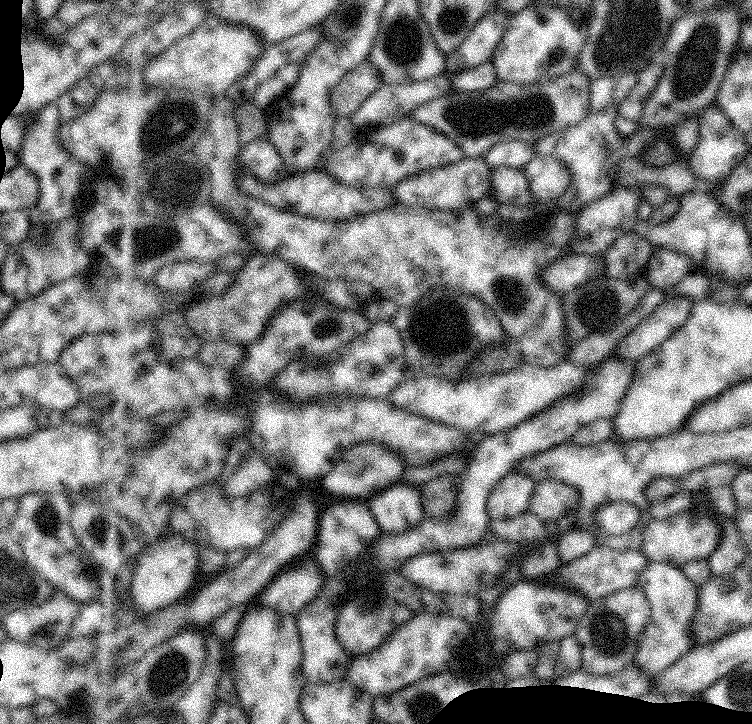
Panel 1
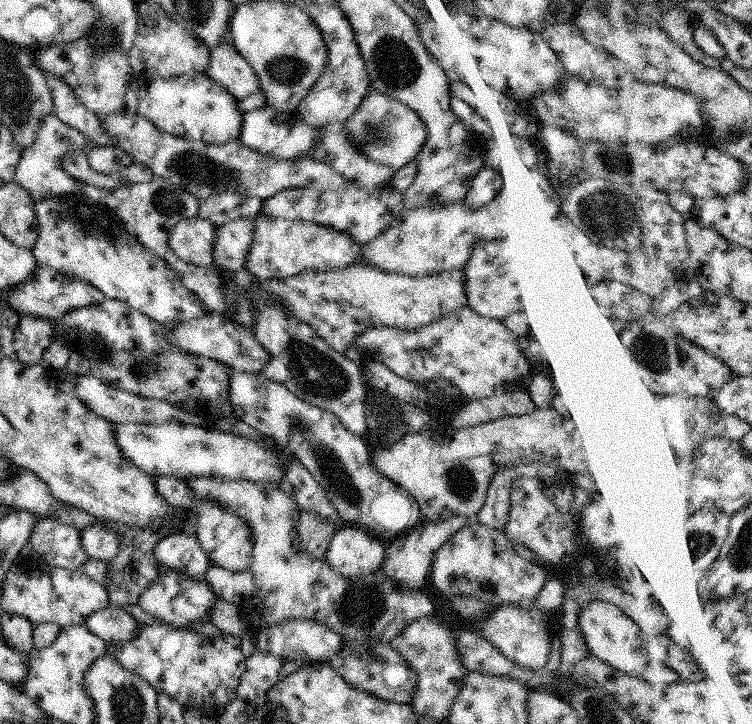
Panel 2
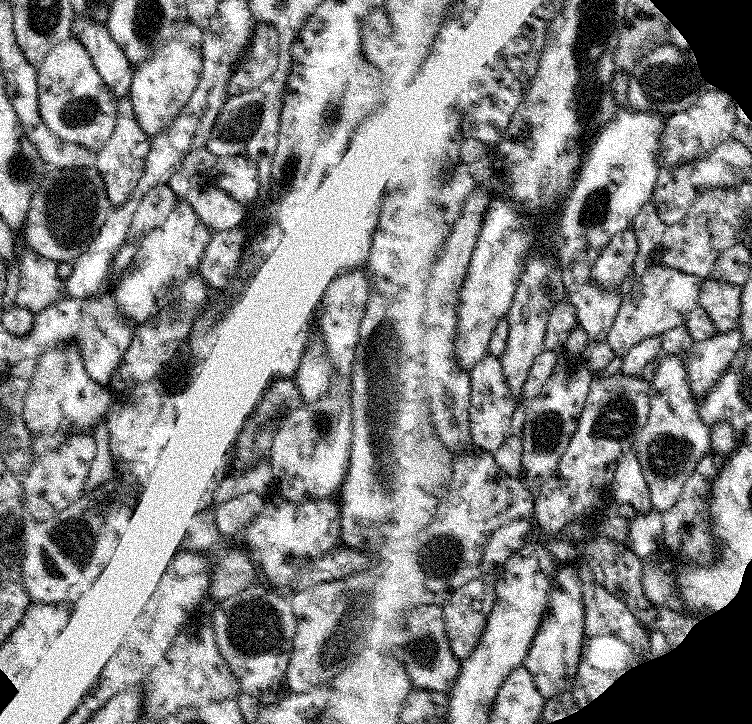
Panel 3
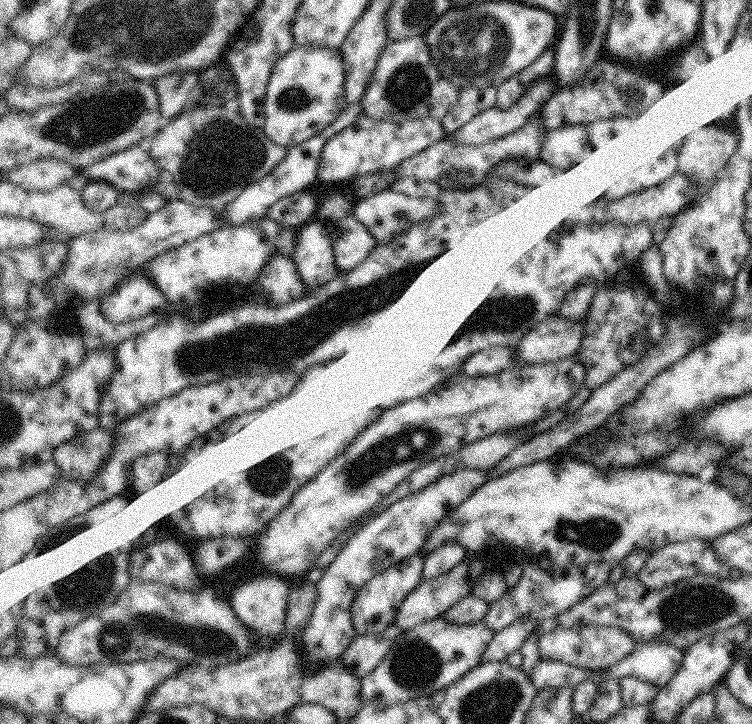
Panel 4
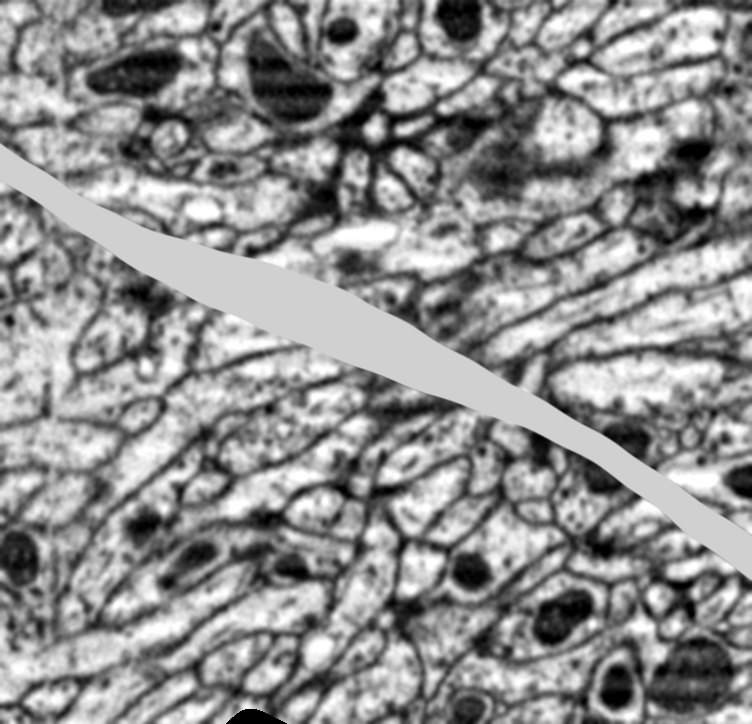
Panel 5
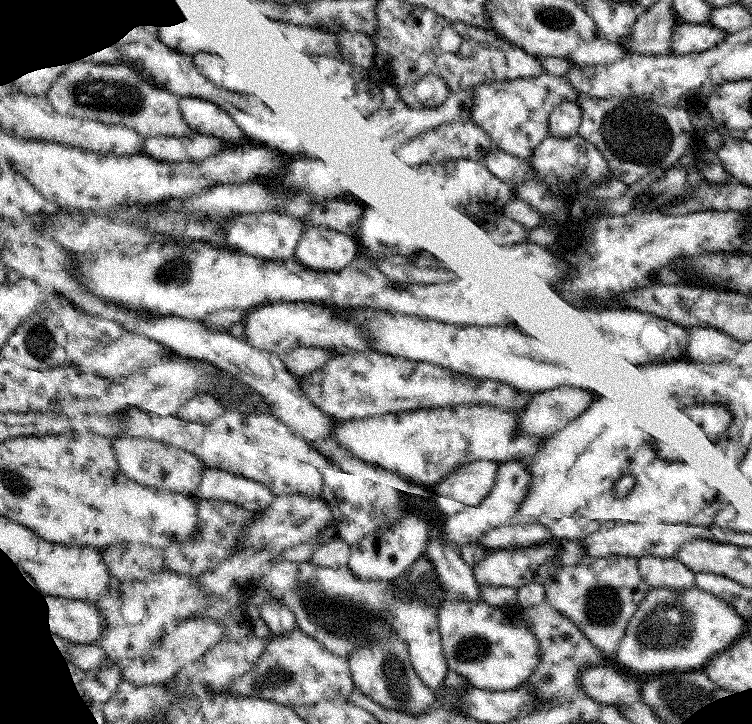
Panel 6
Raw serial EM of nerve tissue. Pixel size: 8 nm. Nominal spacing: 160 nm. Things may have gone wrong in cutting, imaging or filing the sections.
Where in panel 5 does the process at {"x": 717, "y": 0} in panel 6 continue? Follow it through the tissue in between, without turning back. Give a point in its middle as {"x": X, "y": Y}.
{"x": 714, "y": 610}

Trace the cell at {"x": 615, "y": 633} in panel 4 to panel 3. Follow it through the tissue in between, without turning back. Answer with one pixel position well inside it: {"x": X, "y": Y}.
{"x": 663, "y": 298}

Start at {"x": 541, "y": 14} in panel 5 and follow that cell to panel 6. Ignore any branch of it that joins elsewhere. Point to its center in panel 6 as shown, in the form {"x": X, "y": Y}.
{"x": 668, "y": 571}

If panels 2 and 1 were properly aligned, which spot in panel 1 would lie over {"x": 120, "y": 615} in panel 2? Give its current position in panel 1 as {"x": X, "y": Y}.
{"x": 618, "y": 553}

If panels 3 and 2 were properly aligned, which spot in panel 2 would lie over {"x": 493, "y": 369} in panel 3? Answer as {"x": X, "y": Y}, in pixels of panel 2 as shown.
{"x": 211, "y": 506}

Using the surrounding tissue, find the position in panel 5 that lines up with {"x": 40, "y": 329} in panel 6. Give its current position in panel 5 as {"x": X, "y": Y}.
{"x": 24, "y": 558}

